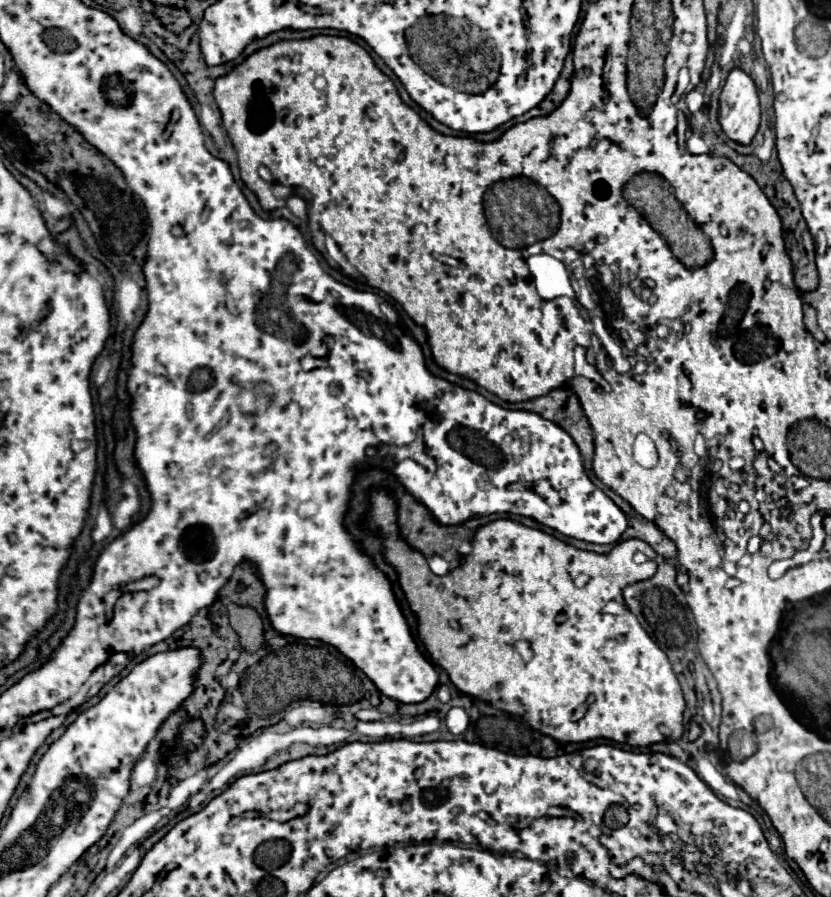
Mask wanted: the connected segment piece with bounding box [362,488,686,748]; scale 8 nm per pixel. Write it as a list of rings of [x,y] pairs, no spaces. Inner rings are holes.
[[[372,488],[368,522],[362,524],[362,528],[380,534],[384,558],[398,572],[402,592],[418,618],[418,636],[426,652],[448,672],[452,684],[460,692],[486,700],[504,712],[522,716],[534,730],[558,742],[588,742],[594,738],[608,738],[622,744],[626,742],[634,748],[644,748],[656,742],[680,740],[684,732],[686,703],[668,656],[658,648],[648,632],[644,632],[632,614],[598,614],[608,600],[622,602],[622,590],[628,584],[656,574],[656,552],[650,548],[650,544],[642,540],[624,540],[608,554],[596,554],[574,548],[542,530],[502,518],[480,526],[470,542],[472,552],[464,556],[464,562],[460,562],[446,576],[436,576],[430,572],[422,552],[410,548],[402,550],[396,518],[398,504],[392,492],[388,488]],[[638,552],[646,556],[644,562],[634,560]],[[580,573],[590,577],[584,588],[574,586],[574,579]],[[560,613],[565,617],[559,622]],[[516,640],[528,640],[532,646],[534,656],[528,664],[524,664],[524,660],[518,658],[518,652],[508,646]]]

